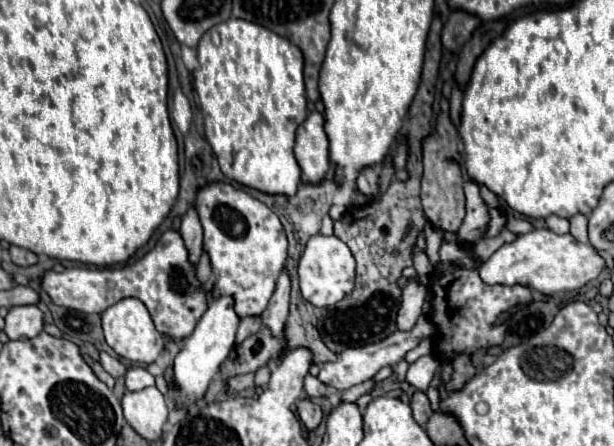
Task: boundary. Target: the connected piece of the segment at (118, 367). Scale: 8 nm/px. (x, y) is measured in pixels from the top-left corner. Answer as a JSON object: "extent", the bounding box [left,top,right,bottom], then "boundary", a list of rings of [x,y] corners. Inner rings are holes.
{"extent":[100,351,126,379],"boundary":[[[100,351],[100,363],[102,363],[102,367],[104,367],[114,379],[118,379],[118,377],[122,377],[122,375],[126,373],[126,367],[124,367],[116,357],[110,357],[110,355],[104,353],[104,351]]]}

